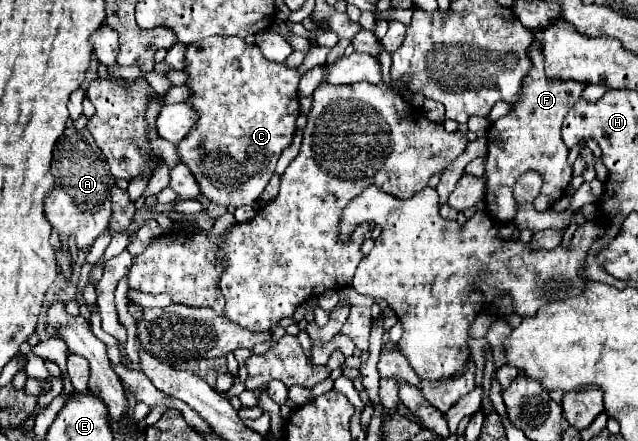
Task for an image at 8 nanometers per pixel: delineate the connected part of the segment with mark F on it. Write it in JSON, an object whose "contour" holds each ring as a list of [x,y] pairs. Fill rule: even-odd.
{"contour":[[[538,42],[530,44],[528,58],[532,68],[522,84],[522,94],[518,102],[512,104],[512,110],[490,124],[488,128],[488,156],[486,156],[486,214],[496,224],[512,222],[518,212],[518,202],[512,194],[514,182],[526,170],[542,170],[544,184],[550,188],[550,194],[538,194],[534,200],[536,210],[548,210],[552,204],[566,194],[568,184],[572,180],[572,166],[568,164],[568,148],[562,142],[560,128],[570,112],[570,108],[580,100],[580,92],[584,90],[582,84],[574,80],[548,80],[544,74],[544,58],[540,52]]]}

